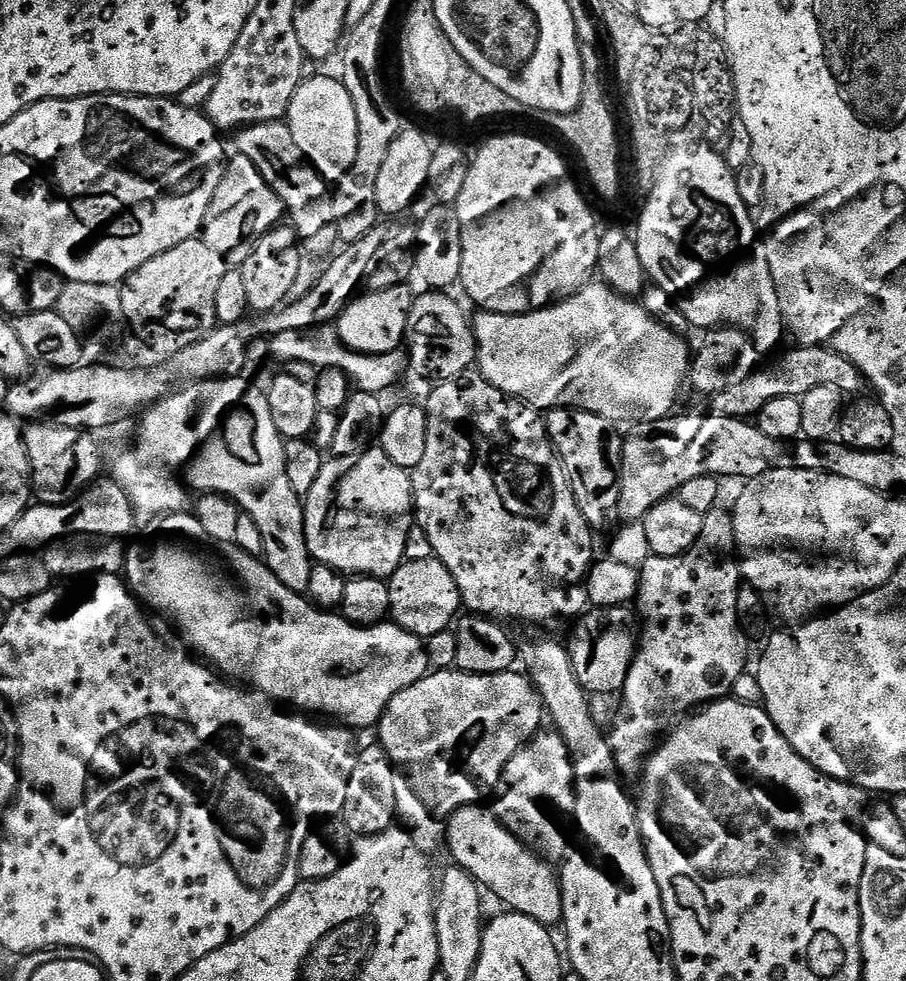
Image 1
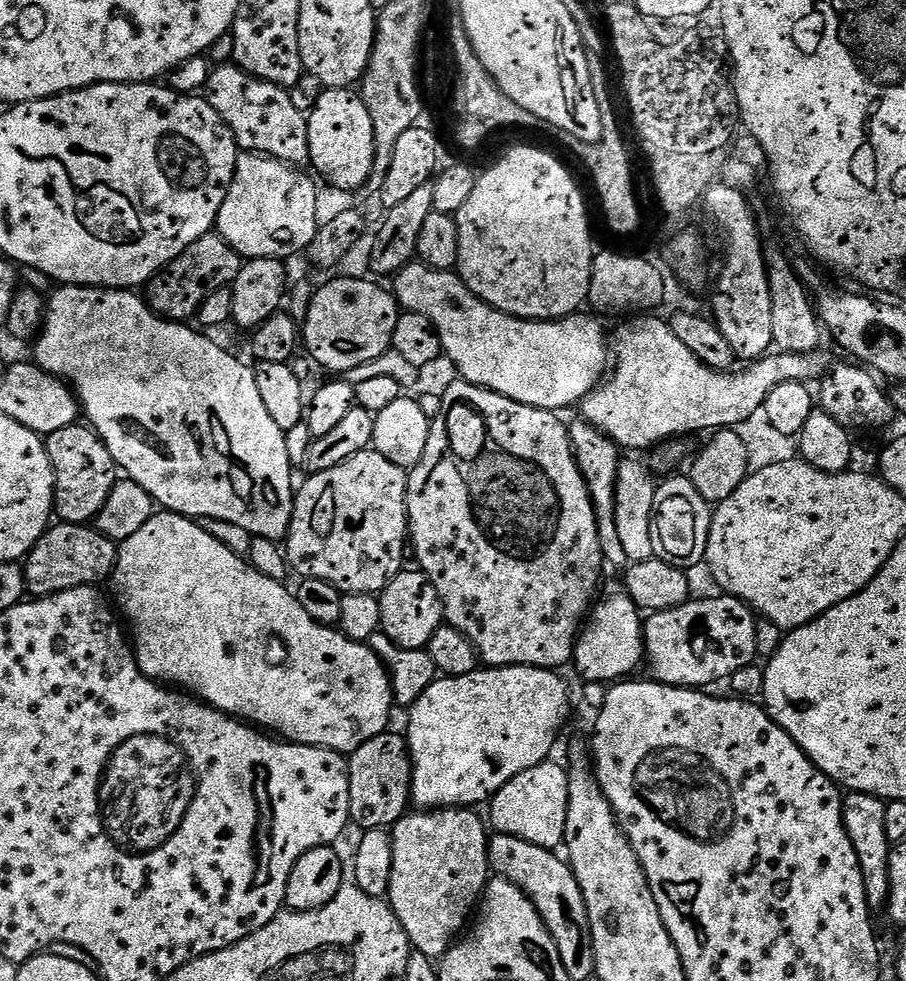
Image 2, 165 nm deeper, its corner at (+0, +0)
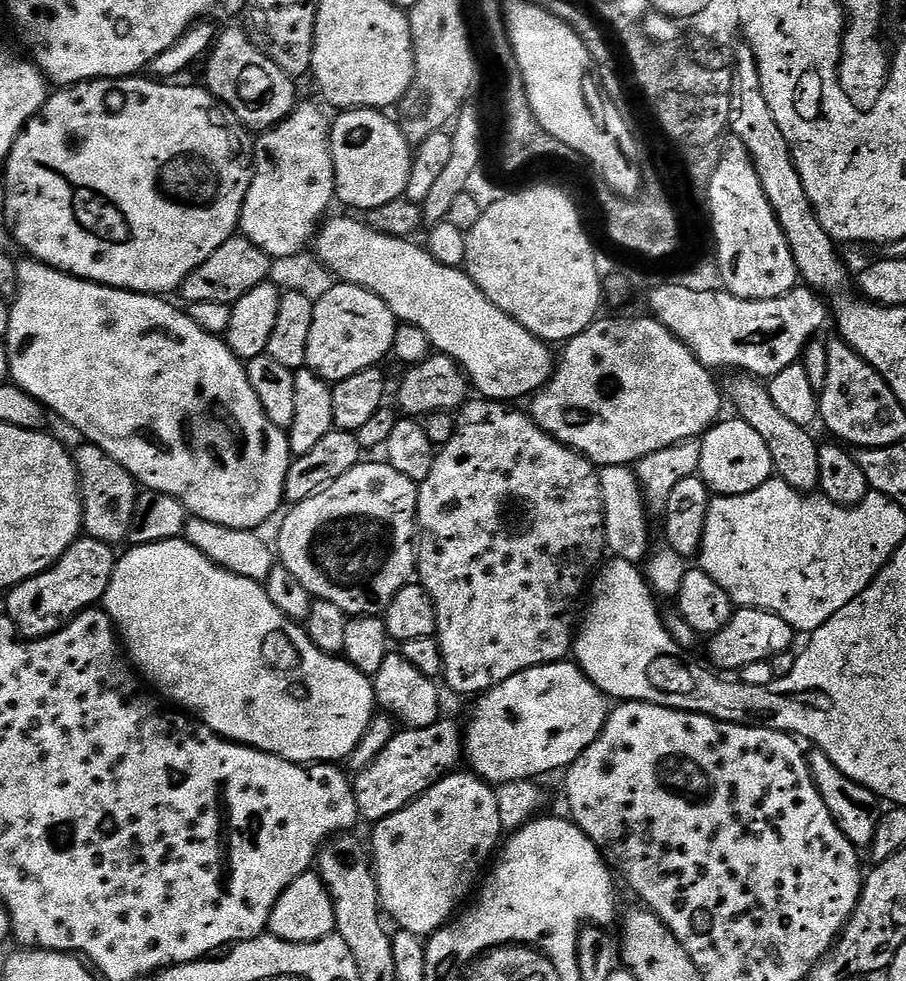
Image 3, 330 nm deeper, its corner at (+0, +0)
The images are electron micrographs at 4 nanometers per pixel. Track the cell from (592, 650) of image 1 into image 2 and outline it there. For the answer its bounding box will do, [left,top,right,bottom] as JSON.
[643,594,757,690]

